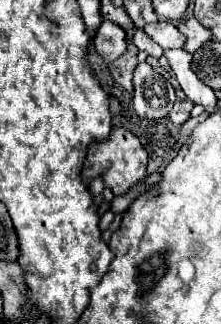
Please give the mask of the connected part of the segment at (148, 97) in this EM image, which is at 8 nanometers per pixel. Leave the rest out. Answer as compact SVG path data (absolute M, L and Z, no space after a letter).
M139 63L133 73L133 107L139 117L167 117L175 103L175 89L169 79L159 75L149 63Z

